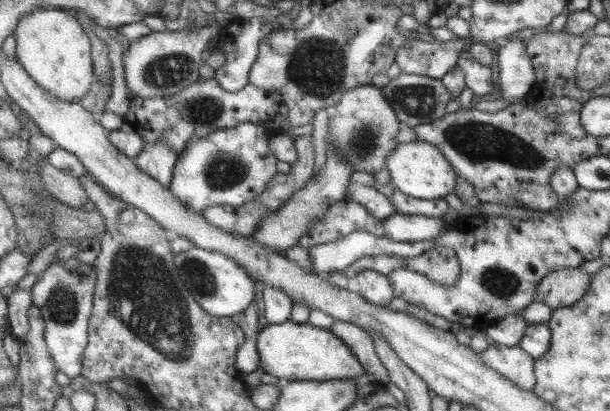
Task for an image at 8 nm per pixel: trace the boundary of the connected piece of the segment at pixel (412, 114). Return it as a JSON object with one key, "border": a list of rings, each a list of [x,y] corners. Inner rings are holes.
{"border":[[[401,72],[396,78],[389,78],[387,85],[380,88],[385,93],[385,99],[395,109],[403,126],[417,127],[423,123],[432,123],[435,118],[441,119],[447,113],[447,103],[449,100],[453,100],[449,89],[443,85],[440,79],[433,79],[421,74]]]}

